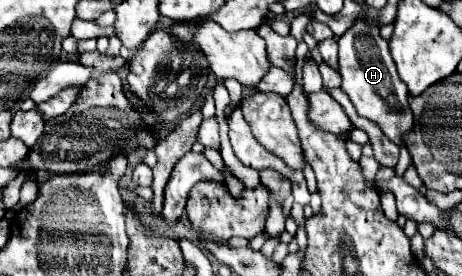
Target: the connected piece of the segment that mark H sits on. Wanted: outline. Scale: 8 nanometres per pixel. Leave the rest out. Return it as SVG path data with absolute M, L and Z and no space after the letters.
M361 21L339 39L339 67L343 79L341 89L349 95L357 113L377 123L387 139L403 147L403 135L413 129L413 113L407 101L407 87L395 73L395 63L391 61L387 41L379 37L377 25Z

